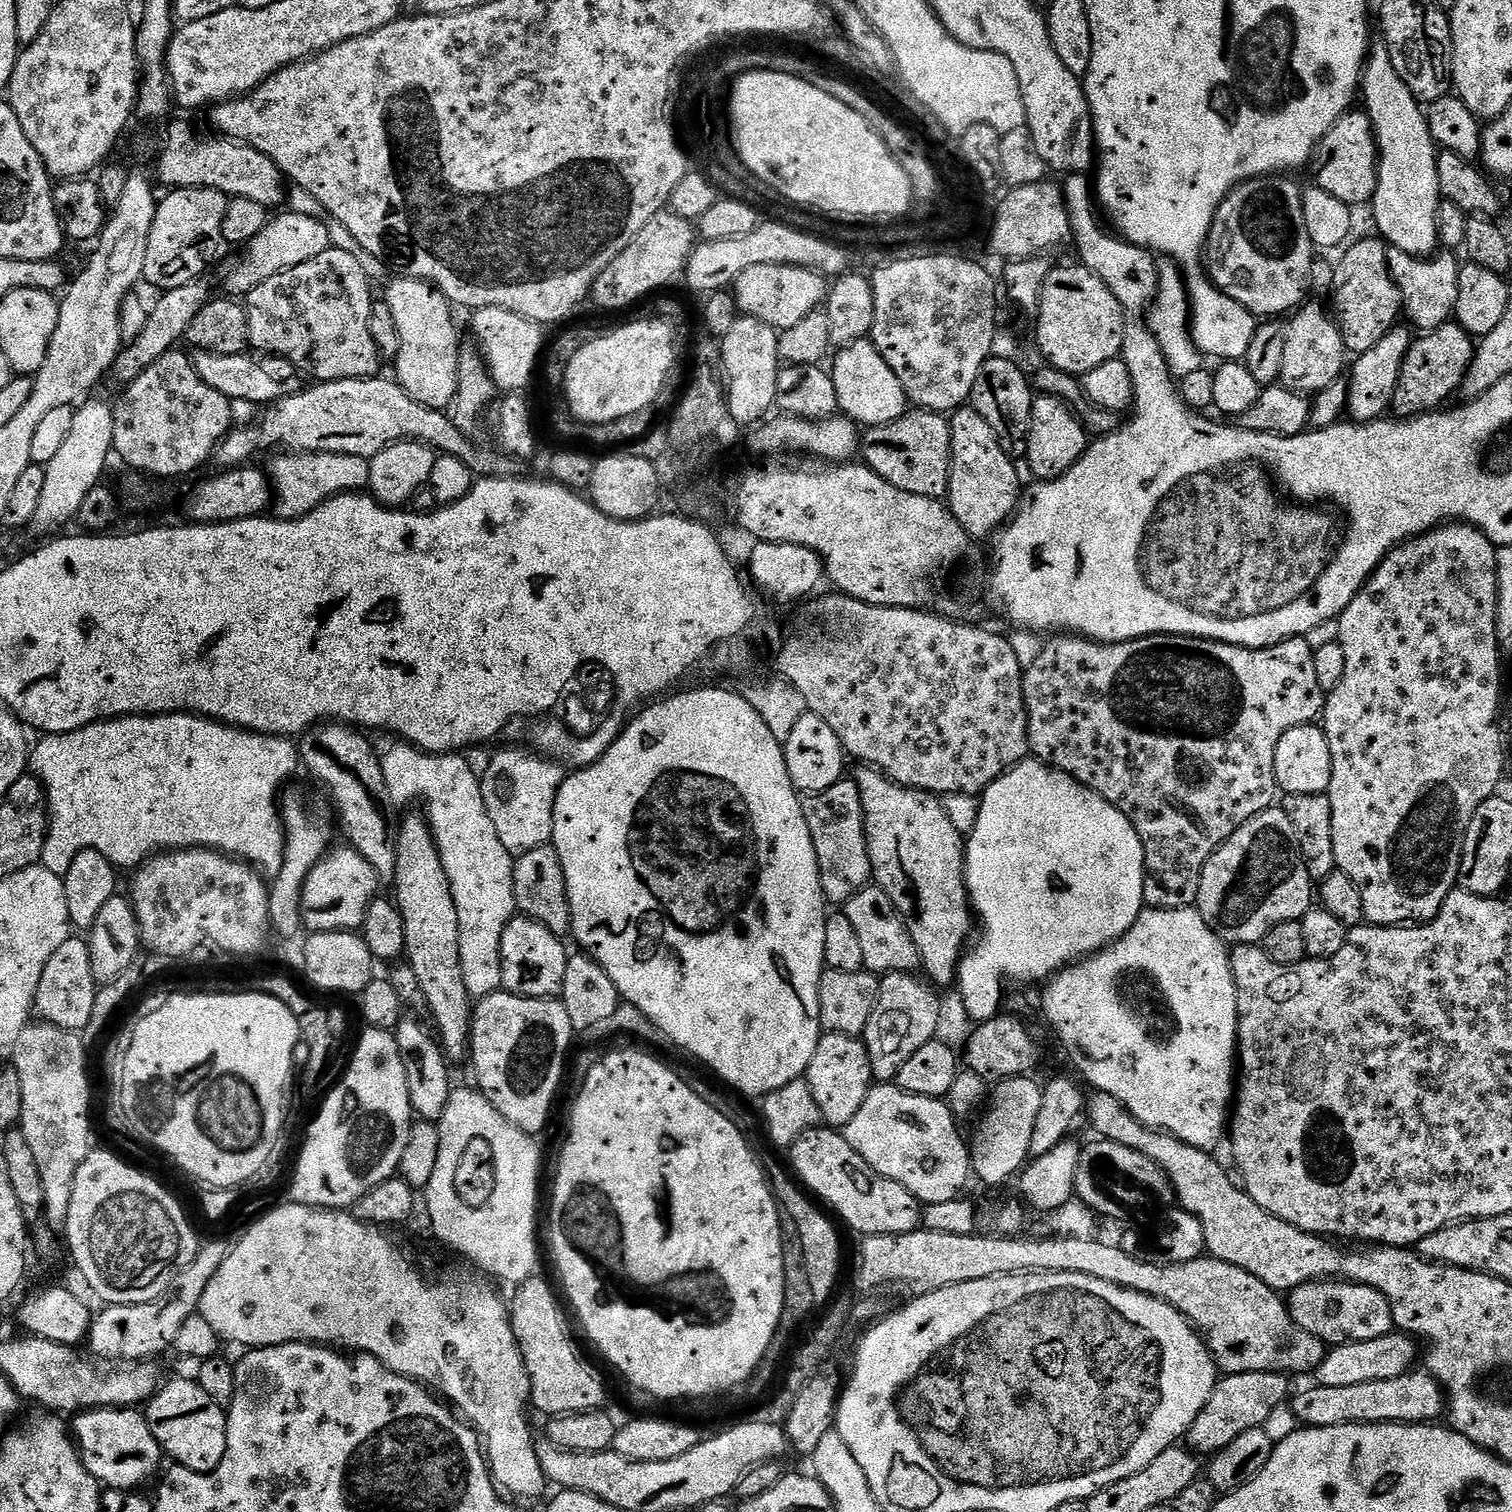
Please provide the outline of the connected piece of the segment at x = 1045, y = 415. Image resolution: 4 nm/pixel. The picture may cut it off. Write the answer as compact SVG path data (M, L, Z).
M1047 394L1037 395L1032 401L1026 453L1028 468L1036 475L1037 481L1053 480L1066 474L1066 470L1070 470L1088 449L1090 433L1084 427L1081 417L1077 413L1075 416L1068 408L1071 407L1065 401Z

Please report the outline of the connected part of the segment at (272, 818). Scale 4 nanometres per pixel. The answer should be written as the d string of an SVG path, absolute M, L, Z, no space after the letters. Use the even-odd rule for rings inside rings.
M167 712L161 716L118 716L106 720L100 720L97 724L87 724L84 728L79 728L73 732L57 732L55 734L45 735L40 738L40 741L35 741L34 747L30 752L30 772L31 775L38 777L44 783L44 792L48 796L48 837L44 840L44 849L40 855L40 863L43 864L46 870L50 870L50 874L58 874L65 876L70 870L70 862L74 862L74 858L82 850L95 850L98 854L102 854L111 862L116 865L117 869L135 870L144 863L150 856L157 855L165 850L175 850L178 848L210 848L213 852L222 852L226 856L231 856L237 860L245 861L255 866L265 877L275 878L275 876L282 870L282 862L284 861L284 822L282 819L282 808L276 799L280 796L280 787L295 774L296 768L298 772L298 765L300 764L300 753L297 745L291 739L282 736L267 736L261 732L247 732L244 728L233 728L231 724L221 724L219 720L209 720L207 716L198 716L191 712Z

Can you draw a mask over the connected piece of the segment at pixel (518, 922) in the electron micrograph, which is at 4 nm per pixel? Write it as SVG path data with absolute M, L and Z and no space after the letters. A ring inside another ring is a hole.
M523 914L513 915L512 921L502 930L502 988L515 996L529 996L535 1000L559 997L566 978L566 962L570 955L564 949L565 941L555 936L546 926Z

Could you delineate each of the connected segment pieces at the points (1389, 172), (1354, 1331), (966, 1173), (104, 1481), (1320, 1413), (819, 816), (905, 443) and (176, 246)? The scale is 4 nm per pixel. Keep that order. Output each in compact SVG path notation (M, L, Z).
M1373 47L1364 65L1362 77L1363 111L1372 119L1376 133L1376 193L1370 209L1376 228L1391 247L1406 250L1412 256L1428 258L1437 251L1440 239L1440 194L1436 160L1438 145L1428 129L1428 118L1421 101L1398 78L1387 48Z
M1312 1280L1293 1288L1286 1296L1286 1312L1291 1323L1298 1325L1306 1334L1314 1334L1325 1346L1337 1344L1353 1344L1354 1342L1370 1342L1374 1338L1382 1338L1390 1332L1390 1313L1388 1299L1381 1292L1370 1286L1350 1284L1347 1280Z
M892 1082L877 1083L866 1094L866 1102L862 1102L862 1110L854 1114L852 1121L842 1130L842 1135L858 1154L872 1167L873 1172L882 1174L910 1190L921 1205L950 1202L961 1195L964 1183L970 1180L970 1148L960 1137L956 1129L957 1117L952 1115L943 1099L931 1100L928 1096L915 1096L903 1092Z
M132 1406L127 1408L94 1408L81 1411L73 1420L76 1421L71 1421L70 1432L74 1437L80 1458L84 1462L86 1470L95 1480L100 1481L101 1485L112 1490L140 1490L156 1471L158 1471L157 1473L161 1471L162 1446L154 1438L148 1425L147 1415L143 1411Z
M1409 1370L1398 1378L1386 1378L1382 1382L1357 1382L1354 1386L1311 1386L1305 1392L1291 1397L1292 1412L1301 1425L1310 1428L1325 1428L1339 1424L1427 1424L1436 1422L1445 1415L1446 1393L1427 1371Z
M855 779L838 781L830 790L811 793L803 801L806 826L810 826L810 838L814 842L814 854L818 858L820 885L825 901L832 906L843 906L854 894L869 887L872 880L872 863L864 833L864 811L860 791Z
M913 407L894 422L868 428L862 436L862 460L868 468L910 494L943 497L952 469L952 426L947 415Z
M178 188L167 193L168 197L161 199L156 206L154 214L154 226L150 226L150 242L146 245L146 266L144 267L143 283L153 284L156 290L167 290L169 288L177 288L178 286L186 286L190 282L201 279L205 275L204 272L216 260L216 255L219 254L220 248L224 244L224 235L222 234L222 217L226 215L226 206L228 205L229 197L223 196L218 190L213 188Z

